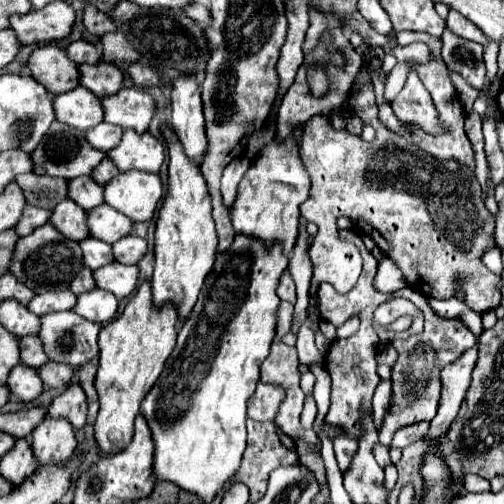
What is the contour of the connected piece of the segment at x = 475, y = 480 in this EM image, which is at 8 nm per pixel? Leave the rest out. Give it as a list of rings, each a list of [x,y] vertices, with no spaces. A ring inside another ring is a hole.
[[[471,475],[471,477],[463,477],[465,481],[463,481],[463,487],[467,489],[467,491],[473,491],[473,493],[479,493],[479,491],[487,491],[489,489],[489,481],[487,479],[483,479],[483,477],[479,477],[479,475]]]

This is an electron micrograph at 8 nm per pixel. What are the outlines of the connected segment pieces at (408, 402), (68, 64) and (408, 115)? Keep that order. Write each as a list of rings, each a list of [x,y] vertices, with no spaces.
[[[423,301],[423,315],[425,315],[425,329],[419,335],[413,335],[405,341],[395,339],[393,345],[399,353],[399,359],[393,367],[393,399],[391,409],[383,421],[383,429],[379,431],[379,441],[389,447],[393,433],[399,427],[417,423],[417,421],[431,421],[437,413],[439,395],[441,395],[441,369],[449,363],[453,363],[457,357],[463,355],[463,351],[471,349],[477,341],[477,337],[455,319],[443,319],[433,313],[433,309]]]
[[[57,45],[37,47],[31,53],[27,67],[31,69],[31,75],[43,87],[47,87],[53,95],[65,93],[71,87],[79,85],[79,69],[77,69],[77,65]]]
[[[407,79],[405,87],[393,99],[391,105],[395,115],[399,115],[403,121],[419,125],[423,131],[431,135],[447,131],[447,127],[439,121],[439,113],[431,101],[431,95],[427,93],[427,89],[421,85],[419,79]]]

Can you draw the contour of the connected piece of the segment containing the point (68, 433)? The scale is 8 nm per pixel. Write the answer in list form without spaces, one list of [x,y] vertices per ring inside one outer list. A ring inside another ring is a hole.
[[[45,415],[31,435],[31,449],[39,465],[61,465],[77,447],[75,429],[63,417]]]

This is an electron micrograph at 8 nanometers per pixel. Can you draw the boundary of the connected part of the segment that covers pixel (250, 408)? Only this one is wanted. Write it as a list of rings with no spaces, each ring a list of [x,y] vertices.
[[[259,383],[257,391],[247,403],[247,415],[255,421],[273,421],[283,401],[283,389],[277,385]]]

